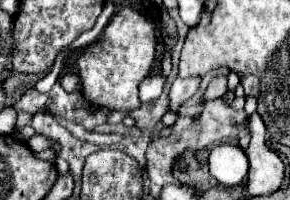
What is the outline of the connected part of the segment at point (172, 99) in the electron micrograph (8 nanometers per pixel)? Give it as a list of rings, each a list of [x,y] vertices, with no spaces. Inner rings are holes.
[[[176,78],[172,82],[172,88],[170,88],[170,94],[168,94],[168,110],[170,112],[178,112],[178,108],[198,92],[198,84],[200,84],[200,78]]]

